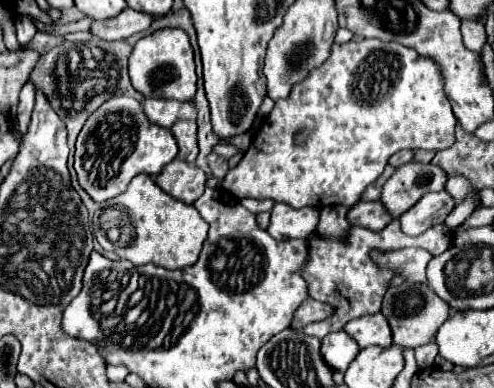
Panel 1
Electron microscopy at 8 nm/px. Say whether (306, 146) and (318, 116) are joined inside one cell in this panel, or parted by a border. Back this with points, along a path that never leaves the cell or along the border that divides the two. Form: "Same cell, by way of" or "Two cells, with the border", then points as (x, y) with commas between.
Same cell, by way of (320, 133)

